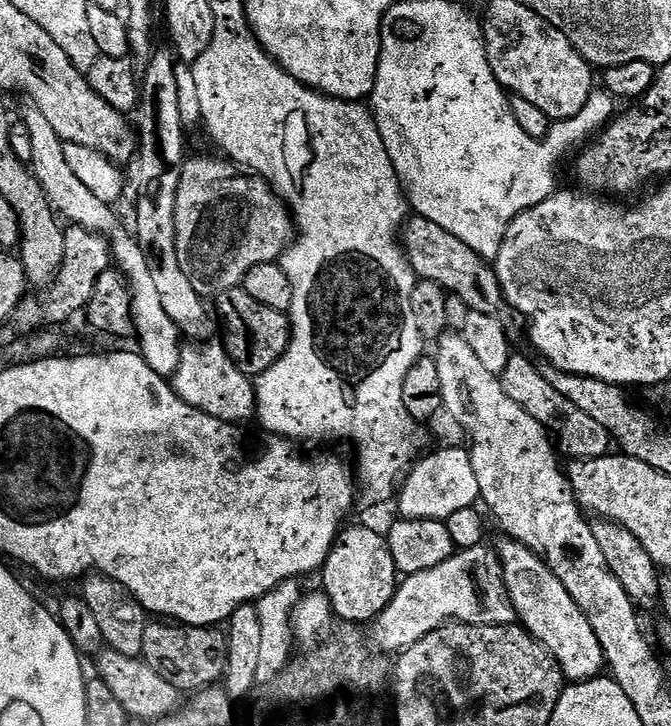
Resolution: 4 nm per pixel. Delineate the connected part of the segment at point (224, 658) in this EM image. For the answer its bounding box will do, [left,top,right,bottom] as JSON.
[142,622,228,693]

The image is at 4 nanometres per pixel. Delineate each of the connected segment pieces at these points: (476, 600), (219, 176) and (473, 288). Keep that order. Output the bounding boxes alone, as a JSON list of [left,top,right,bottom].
[[371,546,517,654],[176,156,294,298],[402,215,505,317]]

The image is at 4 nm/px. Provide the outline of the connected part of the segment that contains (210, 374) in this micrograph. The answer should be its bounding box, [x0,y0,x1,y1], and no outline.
[170,342,256,424]

